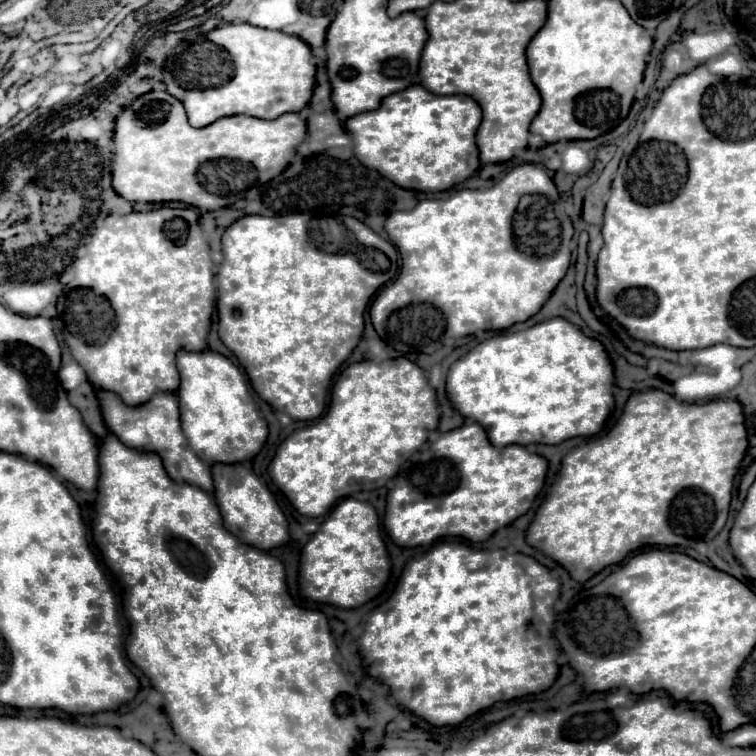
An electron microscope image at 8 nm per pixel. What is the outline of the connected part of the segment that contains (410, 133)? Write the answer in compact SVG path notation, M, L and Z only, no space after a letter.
M411 85L399 93L385 97L375 111L365 111L361 115L353 115L345 121L345 131L353 141L355 157L375 171L379 171L385 179L393 181L403 189L415 191L445 191L479 169L479 153L475 145L475 131L481 123L479 105L467 95L433 95L421 85Z

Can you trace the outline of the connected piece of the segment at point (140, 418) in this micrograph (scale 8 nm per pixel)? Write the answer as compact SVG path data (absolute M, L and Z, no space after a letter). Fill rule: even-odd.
M95 389L95 393L97 393L97 399L101 403L101 413L103 413L107 429L111 433L115 433L121 439L123 445L133 447L133 449L159 453L159 457L163 457L165 471L169 473L169 477L173 481L193 483L193 485L213 493L213 479L211 479L209 465L203 463L201 459L197 459L197 455L193 455L193 451L187 445L187 439L185 439L185 435L181 431L179 405L177 405L175 393L161 393L159 391L157 395L153 395L153 399L149 399L149 403L141 403L137 407L125 405L121 401L121 397L113 395L111 391Z

